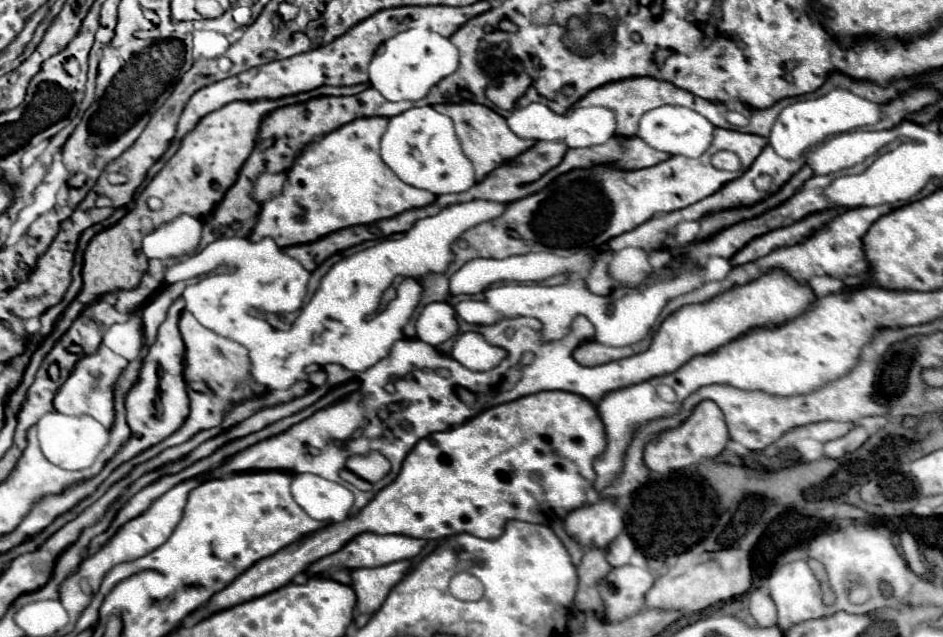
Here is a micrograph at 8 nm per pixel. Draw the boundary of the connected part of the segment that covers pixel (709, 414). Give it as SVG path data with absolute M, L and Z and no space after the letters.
M703 400L693 408L691 416L681 426L669 428L661 432L657 440L647 442L643 448L643 460L647 468L653 472L673 472L673 470L687 468L703 458L715 458L725 448L727 440L729 440L729 434L723 420L723 412L715 402Z

